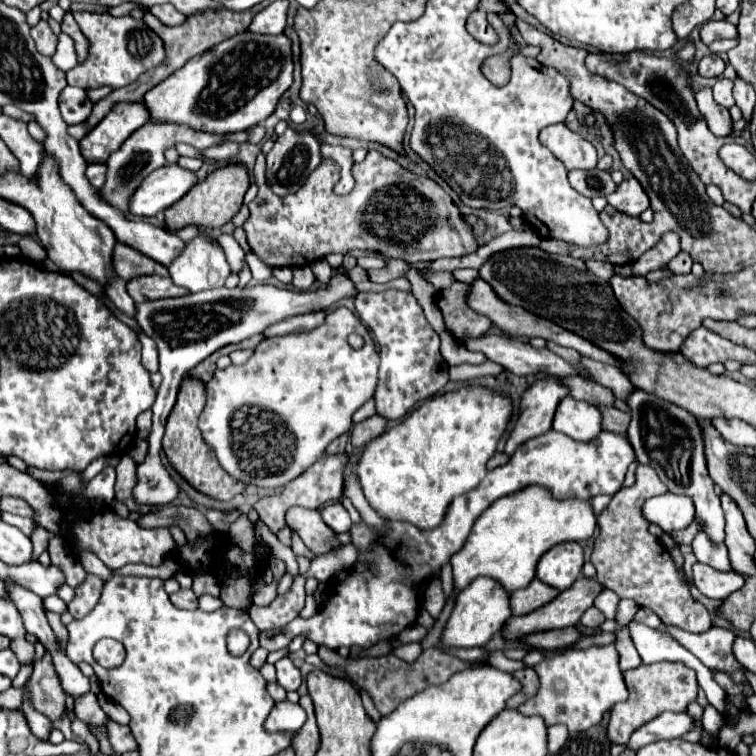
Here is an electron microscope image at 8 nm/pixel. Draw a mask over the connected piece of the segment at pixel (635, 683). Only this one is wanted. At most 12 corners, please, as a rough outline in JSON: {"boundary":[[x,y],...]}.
{"boundary":[[662,661],[624,671],[630,697],[612,707],[610,741],[660,713],[686,711],[696,673]]}

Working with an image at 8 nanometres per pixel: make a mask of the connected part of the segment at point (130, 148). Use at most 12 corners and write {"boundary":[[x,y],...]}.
{"boundary":[[146,123],[106,161],[104,199],[128,213],[136,185],[176,143],[212,147],[220,135]]}

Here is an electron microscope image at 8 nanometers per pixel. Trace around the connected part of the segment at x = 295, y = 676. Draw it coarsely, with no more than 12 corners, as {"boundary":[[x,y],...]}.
{"boundary":[[288,657],[276,661],[276,683],[286,691],[300,687],[300,671]]}

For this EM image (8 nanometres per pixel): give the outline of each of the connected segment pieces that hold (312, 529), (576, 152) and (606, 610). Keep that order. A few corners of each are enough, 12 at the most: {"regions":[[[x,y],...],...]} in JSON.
{"regions":[[[290,507],[286,525],[314,553],[336,547],[316,509]],[[564,123],[540,131],[566,169],[594,169],[596,149]],[[602,589],[596,605],[606,619],[614,619],[618,599],[610,589]]]}

